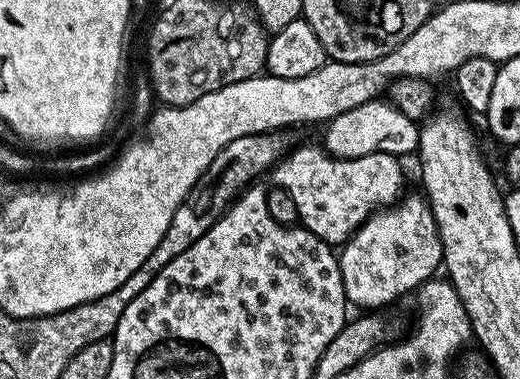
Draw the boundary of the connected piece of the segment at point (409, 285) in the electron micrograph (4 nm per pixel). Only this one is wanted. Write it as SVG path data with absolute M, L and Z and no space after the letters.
M404 196L398 203L372 213L366 223L361 225L338 250L344 295L352 306L360 305L360 310L363 311L382 310L387 307L383 305L393 304L398 297L403 297L406 293L414 294L420 285L424 285L438 274L435 272L440 272L443 264L443 248L439 228L433 219L433 211L427 203L426 196L418 196Z

